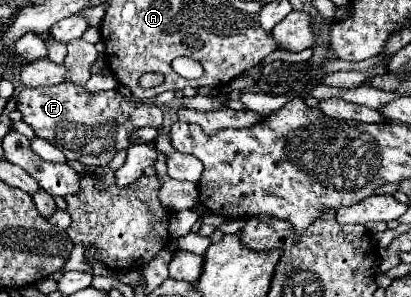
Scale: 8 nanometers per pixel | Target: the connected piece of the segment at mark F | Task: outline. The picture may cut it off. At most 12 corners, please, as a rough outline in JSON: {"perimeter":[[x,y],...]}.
{"perimeter":[[71,83],[23,87],[17,109],[69,161],[107,167],[153,103]]}

